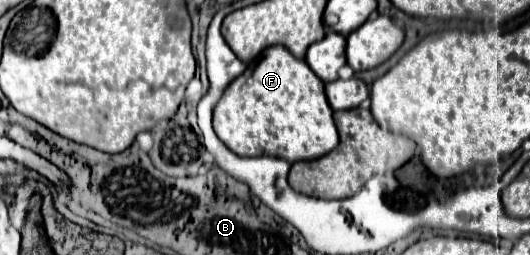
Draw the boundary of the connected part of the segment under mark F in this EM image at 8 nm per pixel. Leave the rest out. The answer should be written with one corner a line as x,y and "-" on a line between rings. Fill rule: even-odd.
281,45
265,49
255,61
247,65
247,71
227,87
221,101
213,109
213,129
217,137
239,157
271,155
289,163
313,161
333,151
339,143
337,127
333,123
333,109
327,103
323,81
309,69
307,61
293,57

